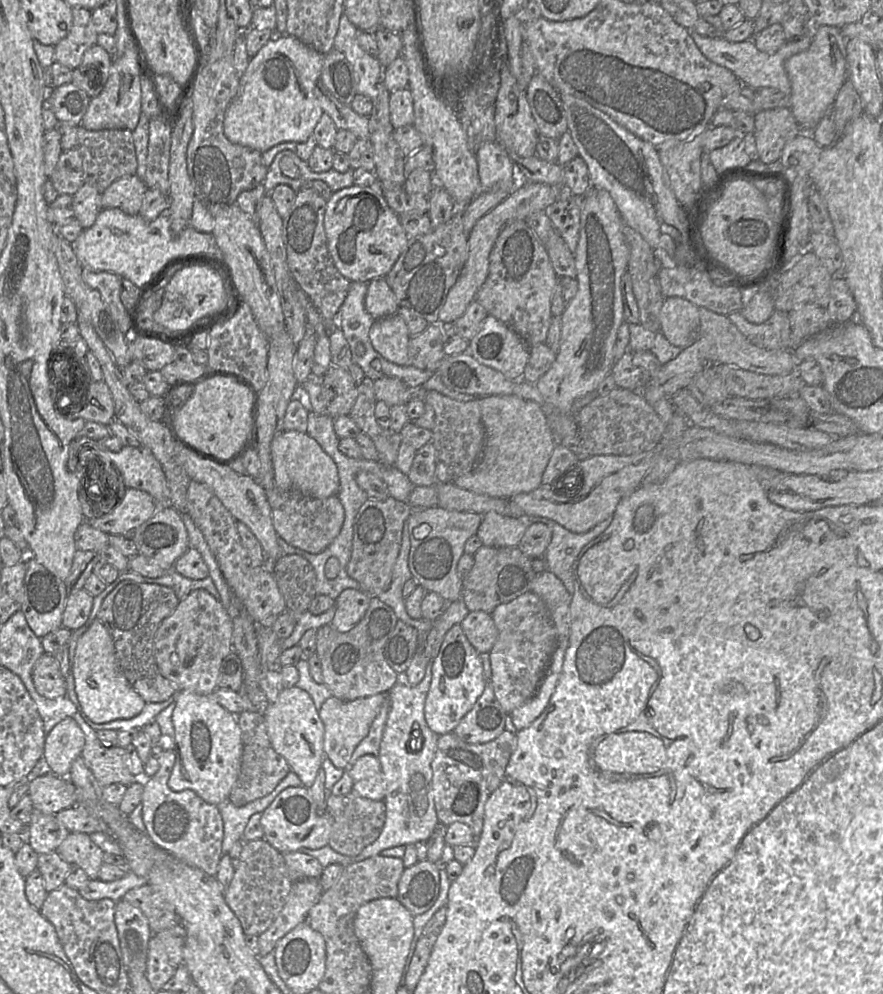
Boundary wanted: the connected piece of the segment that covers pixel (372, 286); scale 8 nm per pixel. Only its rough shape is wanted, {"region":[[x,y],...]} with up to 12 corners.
{"region":[[384,278],[368,283],[365,309],[376,320],[398,301]]}

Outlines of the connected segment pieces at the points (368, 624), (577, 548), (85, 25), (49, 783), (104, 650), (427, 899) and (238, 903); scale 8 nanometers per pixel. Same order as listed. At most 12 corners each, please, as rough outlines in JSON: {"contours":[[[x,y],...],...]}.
{"contours":[[[371,597],[349,631],[317,629],[332,697],[387,693],[398,673],[384,646],[398,618]],[[611,523],[585,533],[552,526],[547,571],[574,593],[572,566],[581,550]],[[72,8],[70,31],[55,62],[74,69],[96,45],[91,11]],[[48,772],[29,783],[34,809],[47,815],[76,806],[68,777]],[[99,619],[77,642],[72,674],[94,723],[146,704],[122,673]],[[428,860],[404,869],[399,902],[417,916],[440,890],[438,866]],[[244,840],[225,900],[259,936],[292,887],[283,854]]]}

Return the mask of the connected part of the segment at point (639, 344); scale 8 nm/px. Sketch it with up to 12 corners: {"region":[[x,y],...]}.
{"region":[[629,323],[628,350],[650,351],[660,365],[682,348],[661,331]]}

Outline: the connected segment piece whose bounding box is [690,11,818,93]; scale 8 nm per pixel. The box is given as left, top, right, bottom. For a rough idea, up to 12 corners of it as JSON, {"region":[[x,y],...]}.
{"region":[[808,11],[802,36],[773,54],[752,39],[728,42],[694,30],[708,60],[757,90],[790,93],[785,61],[809,48],[818,25]]}

